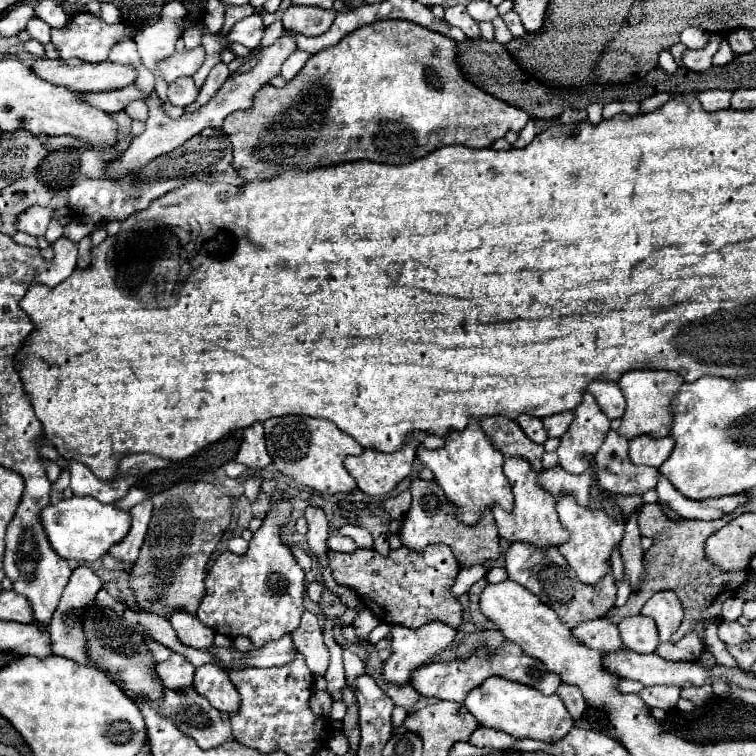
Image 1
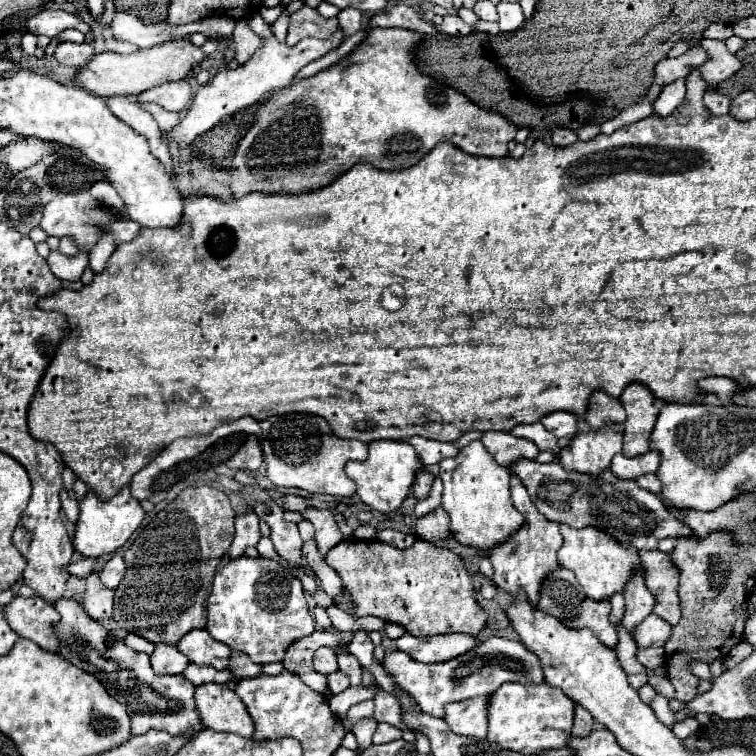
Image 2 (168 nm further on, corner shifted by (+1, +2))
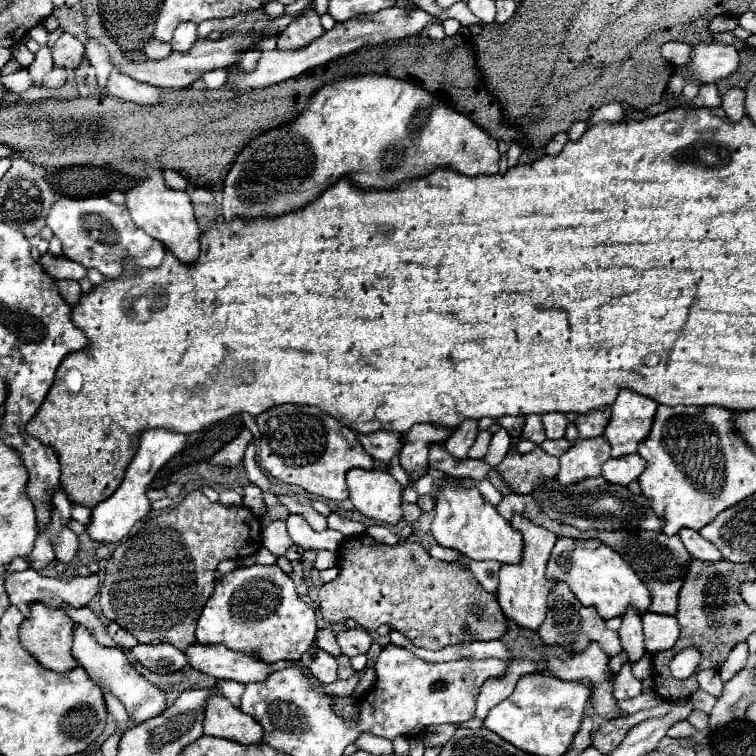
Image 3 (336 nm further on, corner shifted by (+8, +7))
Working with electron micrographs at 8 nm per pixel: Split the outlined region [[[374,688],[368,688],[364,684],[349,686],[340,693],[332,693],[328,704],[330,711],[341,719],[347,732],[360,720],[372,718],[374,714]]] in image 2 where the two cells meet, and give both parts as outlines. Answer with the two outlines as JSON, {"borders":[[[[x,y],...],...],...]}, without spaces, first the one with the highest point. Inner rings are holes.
{"borders":[[[[364,684],[355,687],[349,686],[346,690],[340,693],[332,693],[332,695],[329,696],[328,704],[330,711],[332,711],[336,717],[344,719],[345,714],[349,713],[352,705],[373,699],[374,694],[374,688],[370,689],[364,686]]],[[[374,699],[365,700],[350,707],[349,713],[345,714],[344,719],[341,719],[347,732],[350,732],[351,728],[357,724],[358,721],[368,719],[369,717],[372,718],[375,707],[373,701]]]]}

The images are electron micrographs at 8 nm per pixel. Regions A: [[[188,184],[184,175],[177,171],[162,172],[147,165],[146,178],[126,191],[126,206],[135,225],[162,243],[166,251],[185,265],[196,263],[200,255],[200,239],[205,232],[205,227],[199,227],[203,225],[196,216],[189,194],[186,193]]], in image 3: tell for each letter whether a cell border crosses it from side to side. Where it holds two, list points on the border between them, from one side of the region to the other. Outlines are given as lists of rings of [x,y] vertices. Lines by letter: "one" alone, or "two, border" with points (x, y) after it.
A: two, border (164, 172), (162, 177), (168, 186), (185, 191)

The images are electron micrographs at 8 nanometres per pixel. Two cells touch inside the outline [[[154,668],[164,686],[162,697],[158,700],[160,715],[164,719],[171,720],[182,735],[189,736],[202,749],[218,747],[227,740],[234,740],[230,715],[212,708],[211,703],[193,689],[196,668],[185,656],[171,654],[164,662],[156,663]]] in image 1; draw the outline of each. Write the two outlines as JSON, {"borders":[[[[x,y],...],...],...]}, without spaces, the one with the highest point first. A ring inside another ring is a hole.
{"borders":[[[[171,654],[164,662],[154,666],[165,689],[185,689],[192,685],[195,666],[181,654]]],[[[188,685],[185,689],[162,688],[162,697],[158,700],[158,707],[160,715],[166,720],[171,720],[182,735],[193,739],[199,748],[214,748],[226,743],[227,740],[234,740],[230,715],[212,708],[211,703],[204,696],[200,696],[192,685]]]]}

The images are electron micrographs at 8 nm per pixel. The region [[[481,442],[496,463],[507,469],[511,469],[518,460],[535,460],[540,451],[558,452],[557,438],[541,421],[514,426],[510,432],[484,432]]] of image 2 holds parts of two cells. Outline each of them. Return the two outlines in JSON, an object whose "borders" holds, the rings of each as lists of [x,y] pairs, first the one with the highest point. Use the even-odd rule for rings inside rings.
{"borders":[[[[541,421],[533,422],[530,425],[517,425],[511,431],[514,436],[532,440],[540,451],[558,452],[557,438],[550,431],[546,430]]],[[[487,431],[482,434],[482,444],[489,450],[497,464],[511,469],[518,460],[535,460],[540,449],[532,440],[514,436],[512,431]]]]}

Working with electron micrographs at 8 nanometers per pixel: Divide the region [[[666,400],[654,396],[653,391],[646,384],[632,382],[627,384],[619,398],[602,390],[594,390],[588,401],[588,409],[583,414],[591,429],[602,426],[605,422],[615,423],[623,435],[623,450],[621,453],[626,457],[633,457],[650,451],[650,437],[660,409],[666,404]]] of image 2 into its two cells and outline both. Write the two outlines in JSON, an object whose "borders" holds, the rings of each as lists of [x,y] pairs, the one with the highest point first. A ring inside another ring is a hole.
{"borders":[[[[627,384],[619,397],[626,410],[626,420],[620,430],[623,435],[623,450],[626,457],[633,457],[650,451],[650,437],[660,409],[666,400],[654,396],[646,384]]],[[[594,390],[588,401],[588,409],[583,414],[591,429],[602,426],[605,422],[615,423],[618,427],[623,425],[627,417],[626,410],[619,398],[602,390]]]]}

